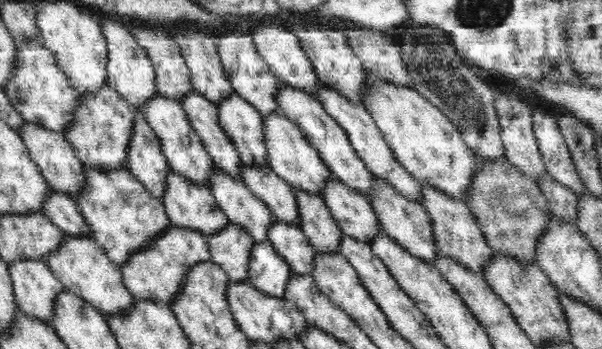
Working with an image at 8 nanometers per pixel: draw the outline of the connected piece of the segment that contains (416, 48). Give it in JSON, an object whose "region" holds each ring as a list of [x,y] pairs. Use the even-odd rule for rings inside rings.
{"region":[[[407,28],[401,34],[399,47],[405,59],[407,71],[413,79],[413,90],[428,99],[433,106],[451,119],[451,122],[461,131],[465,144],[477,156],[486,160],[507,159],[501,140],[499,115],[495,109],[496,96],[471,68],[465,66],[461,55],[457,52],[447,52],[447,50],[455,50],[449,42],[449,36],[433,28],[423,28],[423,38],[421,38],[421,28]],[[449,56],[459,58],[457,70],[453,68],[453,60],[449,60]]]}

